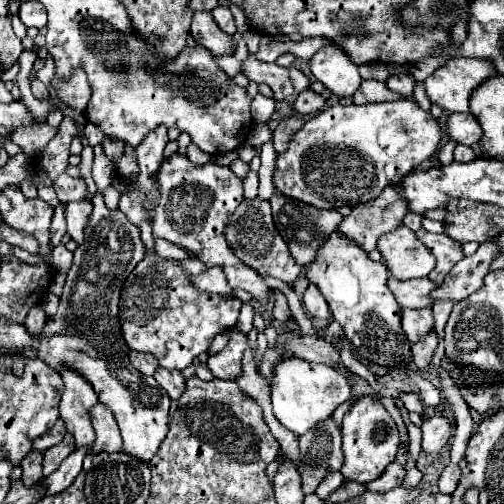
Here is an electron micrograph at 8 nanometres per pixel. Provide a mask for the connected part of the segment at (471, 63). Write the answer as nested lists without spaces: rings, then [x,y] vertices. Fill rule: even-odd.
[[[448,59],[430,77],[422,81],[432,105],[448,113],[468,111],[472,91],[488,77],[498,75],[492,63],[484,59]]]

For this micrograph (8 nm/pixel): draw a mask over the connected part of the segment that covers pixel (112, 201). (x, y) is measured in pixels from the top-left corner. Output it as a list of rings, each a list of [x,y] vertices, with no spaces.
[[[109,185],[104,191],[104,201],[108,209],[117,209],[120,200],[120,192],[116,190],[113,185]]]

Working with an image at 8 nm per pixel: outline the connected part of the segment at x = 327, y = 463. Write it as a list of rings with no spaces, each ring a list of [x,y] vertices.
[[[324,419],[318,427],[312,427],[308,433],[298,437],[300,441],[300,475],[302,491],[310,495],[322,483],[328,471],[340,471],[342,455],[342,437],[340,425],[330,419]]]

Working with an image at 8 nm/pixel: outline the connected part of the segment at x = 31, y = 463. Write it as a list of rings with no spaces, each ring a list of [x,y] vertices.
[[[32,451],[22,459],[22,481],[26,487],[32,487],[42,479],[42,451]]]

